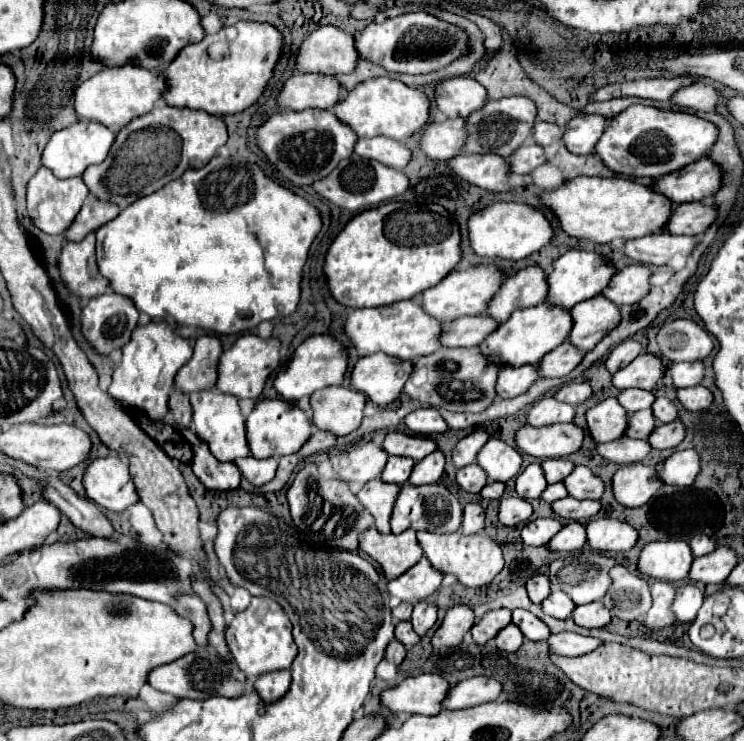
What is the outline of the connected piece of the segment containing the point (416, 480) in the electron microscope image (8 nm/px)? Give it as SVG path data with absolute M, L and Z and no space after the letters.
M436 450L432 454L428 454L424 460L420 460L418 464L414 464L414 470L408 478L408 482L412 486L422 486L422 484L434 484L440 480L442 472L446 466L446 458L442 454L442 450Z

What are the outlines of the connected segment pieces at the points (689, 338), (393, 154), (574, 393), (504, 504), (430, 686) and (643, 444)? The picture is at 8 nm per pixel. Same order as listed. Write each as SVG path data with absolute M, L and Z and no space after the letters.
M672 320L662 326L656 340L662 354L672 362L704 360L714 350L710 334L692 320Z
M376 136L376 138L362 138L356 142L356 154L362 158L374 158L378 162L384 162L396 170L404 170L408 166L412 152L398 140Z
M568 382L568 384L564 384L564 386L554 394L554 398L560 400L560 402L578 406L578 404L582 404L584 400L588 400L590 394L592 394L592 390L590 390L590 384L588 384L588 382Z
M504 498L500 502L498 518L504 526L518 526L532 516L532 506L524 498Z
M420 674L382 692L382 704L392 712L436 716L450 688L440 674Z
M618 438L606 444L598 444L598 454L616 464L632 464L644 460L652 452L650 442L636 440L636 438Z

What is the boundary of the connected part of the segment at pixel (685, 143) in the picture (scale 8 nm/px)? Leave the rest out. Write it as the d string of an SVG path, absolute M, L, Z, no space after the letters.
M632 104L618 116L610 118L604 136L596 144L596 154L616 174L632 178L640 176L658 178L664 174L672 174L674 170L680 170L696 162L698 158L706 156L716 140L718 140L718 128L696 114Z

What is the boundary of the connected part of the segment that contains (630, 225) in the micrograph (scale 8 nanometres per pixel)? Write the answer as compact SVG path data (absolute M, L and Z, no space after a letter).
M578 176L574 180L568 180L556 190L544 192L540 198L542 204L550 206L552 212L560 218L560 226L566 234L596 244L608 244L616 238L632 240L656 234L666 226L674 210L674 204L668 202L666 196L656 194L654 188L618 176L614 178Z

